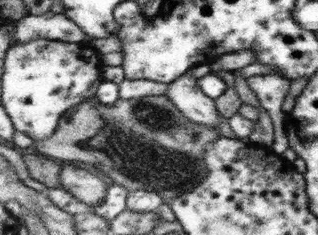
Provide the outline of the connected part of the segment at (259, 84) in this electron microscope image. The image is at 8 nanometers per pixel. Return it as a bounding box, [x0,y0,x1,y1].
[246,74,289,155]

